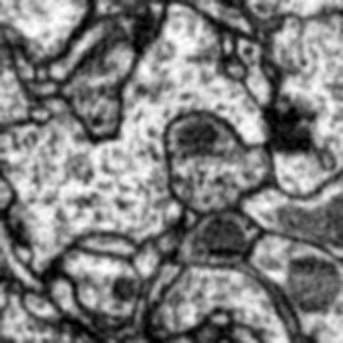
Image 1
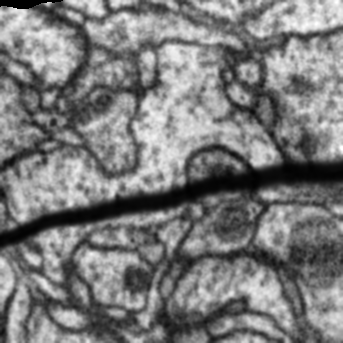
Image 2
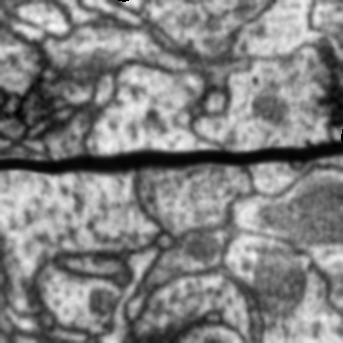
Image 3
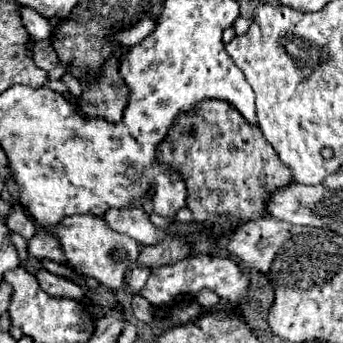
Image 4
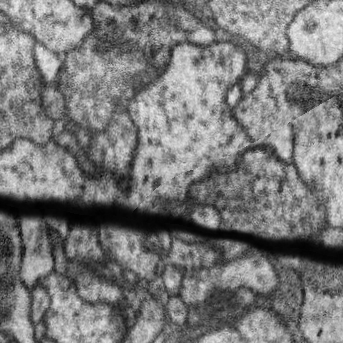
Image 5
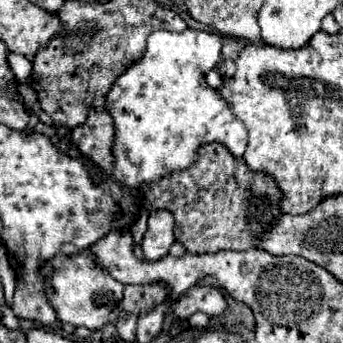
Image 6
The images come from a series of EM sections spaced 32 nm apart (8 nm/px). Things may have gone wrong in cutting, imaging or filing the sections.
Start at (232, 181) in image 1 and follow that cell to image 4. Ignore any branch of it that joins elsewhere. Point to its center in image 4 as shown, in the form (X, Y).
(228, 165)

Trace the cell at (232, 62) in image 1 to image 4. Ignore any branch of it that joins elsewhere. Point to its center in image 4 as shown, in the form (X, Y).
(310, 79)

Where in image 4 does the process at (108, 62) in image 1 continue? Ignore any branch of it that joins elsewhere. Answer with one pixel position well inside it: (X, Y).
(108, 99)

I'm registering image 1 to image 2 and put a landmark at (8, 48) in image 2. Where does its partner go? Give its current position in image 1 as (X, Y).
(5, 14)

